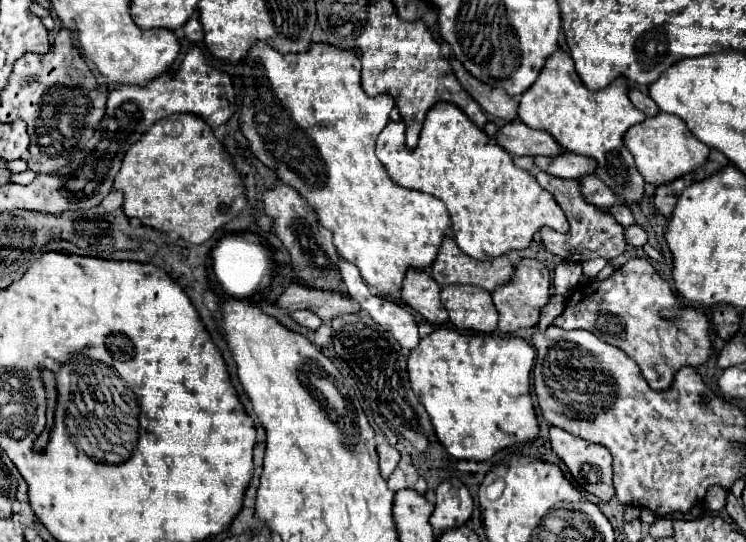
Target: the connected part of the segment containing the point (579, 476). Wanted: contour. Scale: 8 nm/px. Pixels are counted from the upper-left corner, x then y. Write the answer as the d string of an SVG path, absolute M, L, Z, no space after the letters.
M550 427L550 443L554 453L566 463L570 469L572 477L578 481L582 489L588 493L596 495L602 501L610 501L614 497L614 487L612 487L612 455L606 447L598 443L590 443L586 439L580 439L568 431L562 431L560 427Z

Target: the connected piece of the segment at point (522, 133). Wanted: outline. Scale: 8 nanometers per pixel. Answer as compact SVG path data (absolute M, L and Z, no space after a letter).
M512 121L504 125L496 135L496 143L502 145L510 155L556 157L564 153L564 149L554 141L554 137L550 137L550 133L530 129L522 125L522 121Z

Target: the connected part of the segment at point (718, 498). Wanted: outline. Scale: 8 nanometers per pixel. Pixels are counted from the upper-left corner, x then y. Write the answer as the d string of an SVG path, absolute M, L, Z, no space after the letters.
M710 487L708 489L708 493L706 493L706 497L704 497L704 501L706 501L706 507L710 509L710 511L720 511L724 505L726 505L726 489L724 487Z

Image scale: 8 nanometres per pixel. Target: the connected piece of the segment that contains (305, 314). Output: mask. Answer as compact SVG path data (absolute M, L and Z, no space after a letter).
M294 311L292 313L292 317L294 317L294 321L296 323L300 323L302 327L306 327L306 329L312 329L312 331L316 331L320 325L322 325L322 319L316 315L316 313L312 313L312 311Z

